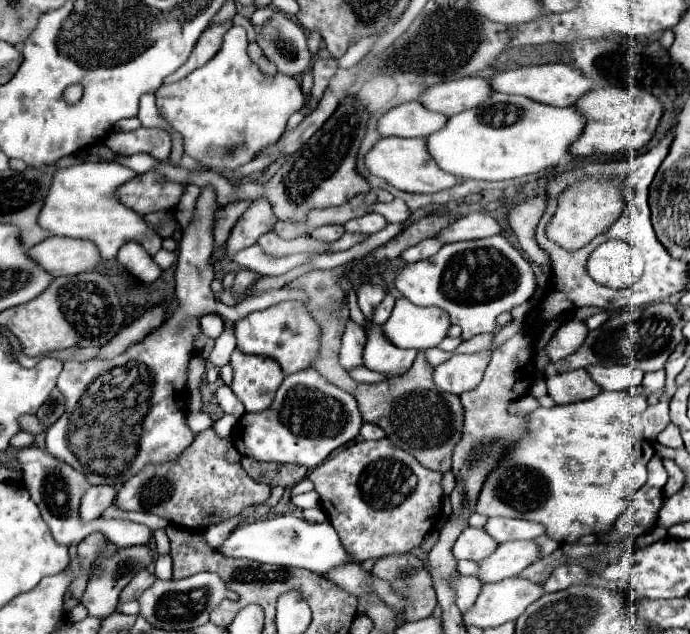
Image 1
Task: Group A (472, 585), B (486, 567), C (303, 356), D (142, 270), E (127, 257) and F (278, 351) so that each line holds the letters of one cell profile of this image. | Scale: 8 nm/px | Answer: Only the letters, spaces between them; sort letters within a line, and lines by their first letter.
A
B
C F
D E

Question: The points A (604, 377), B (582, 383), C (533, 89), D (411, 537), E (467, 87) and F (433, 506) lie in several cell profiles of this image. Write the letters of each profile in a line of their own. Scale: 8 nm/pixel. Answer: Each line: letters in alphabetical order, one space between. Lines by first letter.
A
B
C
D F
E

